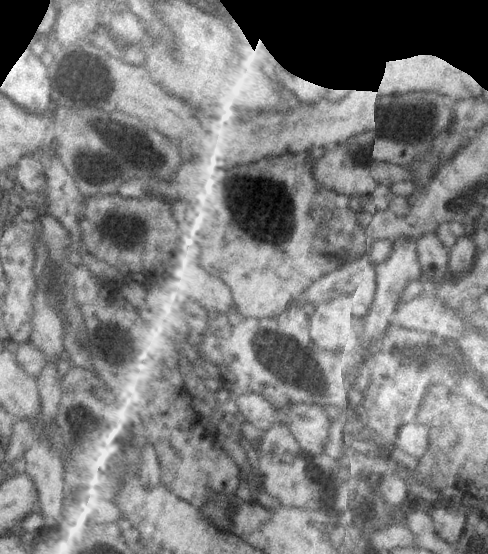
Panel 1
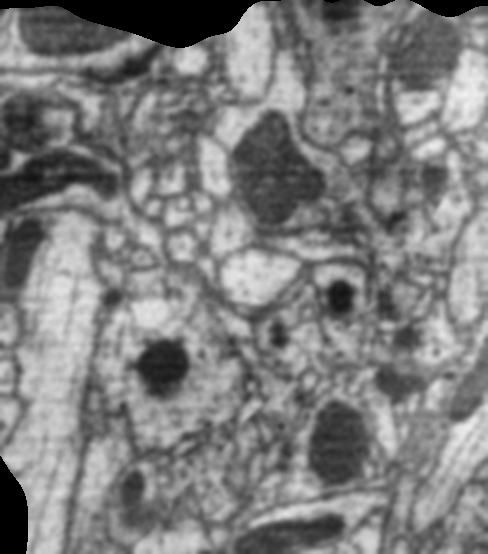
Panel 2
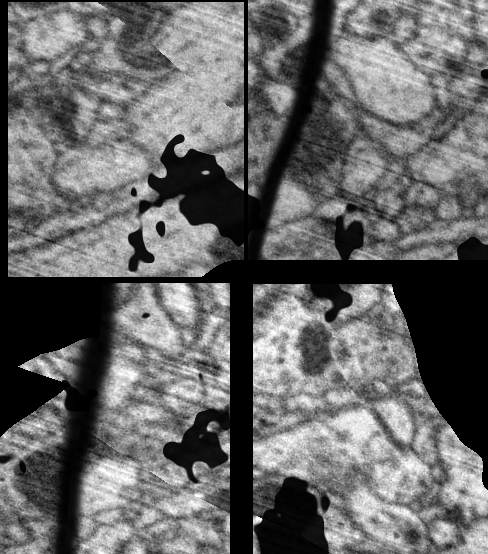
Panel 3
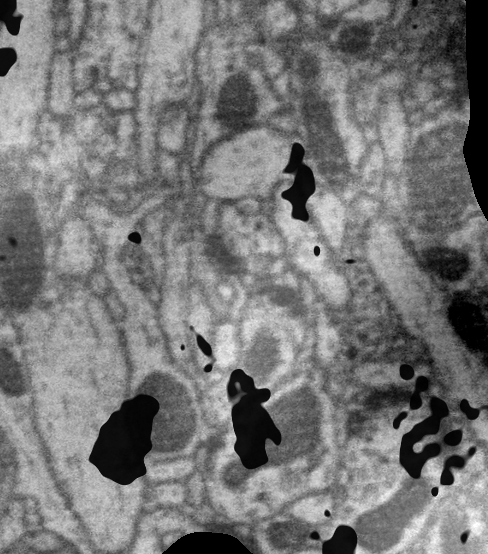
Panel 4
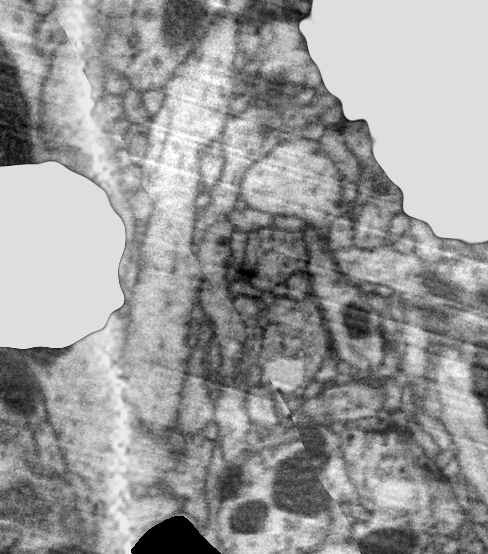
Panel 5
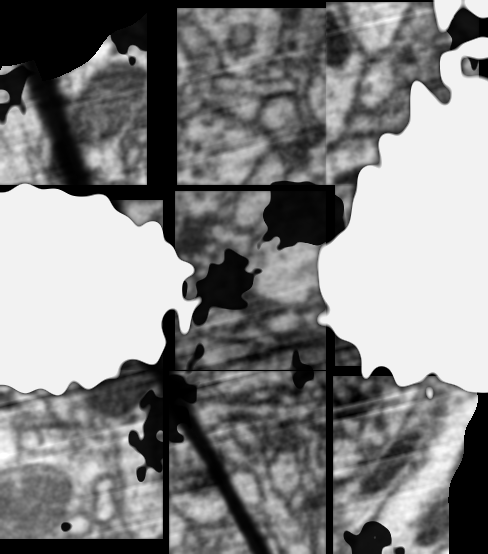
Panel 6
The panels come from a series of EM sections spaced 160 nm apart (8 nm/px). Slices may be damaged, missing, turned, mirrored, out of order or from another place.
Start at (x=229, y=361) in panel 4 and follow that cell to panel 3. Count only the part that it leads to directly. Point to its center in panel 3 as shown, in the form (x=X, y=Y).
(x=46, y=37)

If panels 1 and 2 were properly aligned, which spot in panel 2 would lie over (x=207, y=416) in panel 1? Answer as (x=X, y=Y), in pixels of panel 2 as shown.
(x=398, y=333)

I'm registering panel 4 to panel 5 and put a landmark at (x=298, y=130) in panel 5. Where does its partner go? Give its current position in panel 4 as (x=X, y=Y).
(x=268, y=112)

